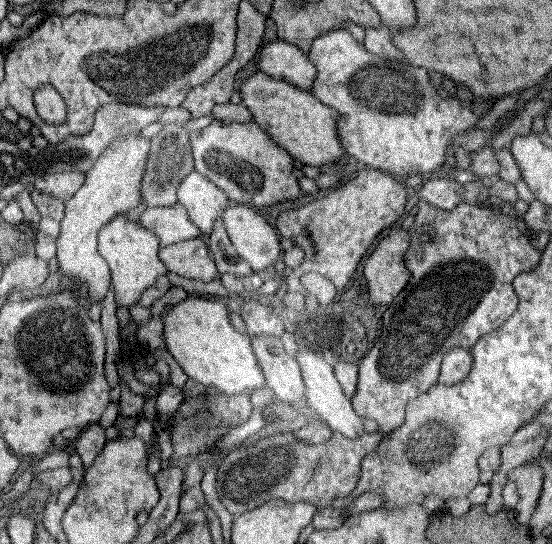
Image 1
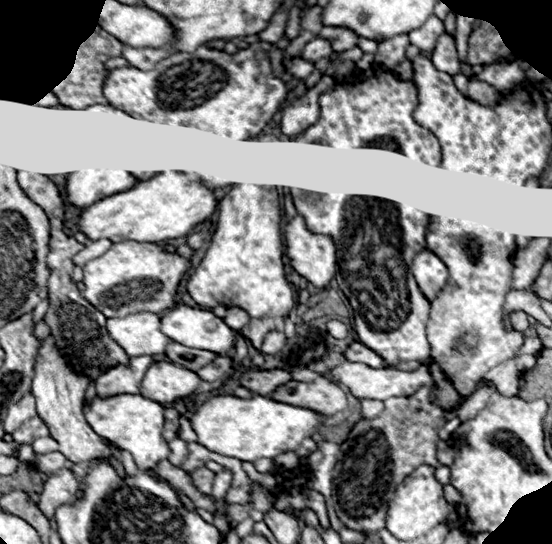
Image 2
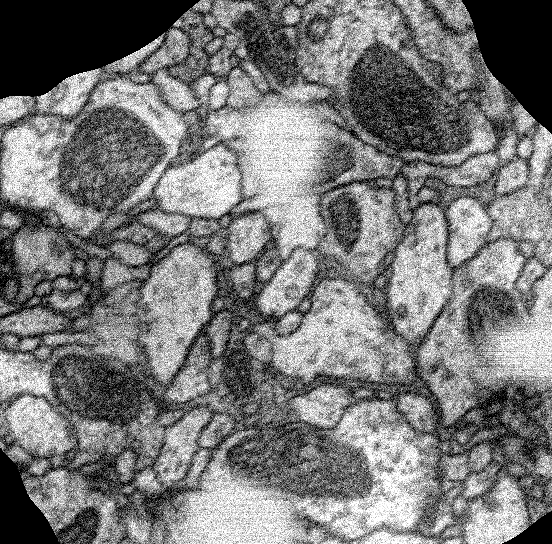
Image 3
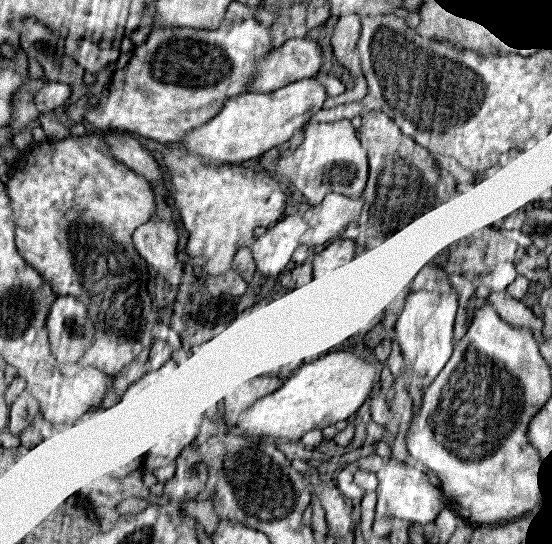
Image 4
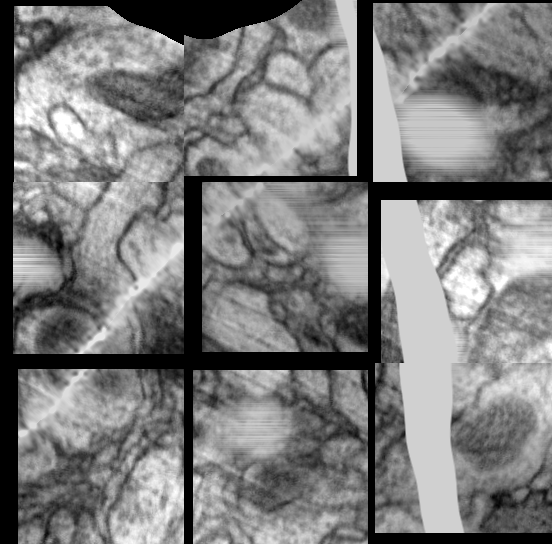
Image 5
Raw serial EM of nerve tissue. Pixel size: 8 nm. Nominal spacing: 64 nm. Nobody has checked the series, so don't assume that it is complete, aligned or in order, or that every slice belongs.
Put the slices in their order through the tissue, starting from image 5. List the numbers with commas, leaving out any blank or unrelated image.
5, 1, 2, 3, 4

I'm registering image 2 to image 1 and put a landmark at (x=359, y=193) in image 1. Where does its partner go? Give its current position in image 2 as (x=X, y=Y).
(x=235, y=216)

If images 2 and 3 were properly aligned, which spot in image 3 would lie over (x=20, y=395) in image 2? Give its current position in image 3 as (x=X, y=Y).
(x=270, y=82)

